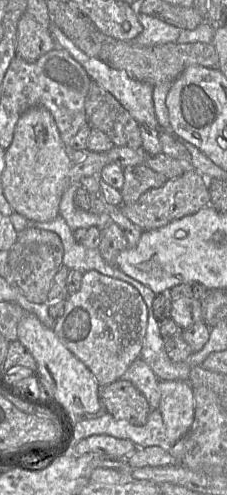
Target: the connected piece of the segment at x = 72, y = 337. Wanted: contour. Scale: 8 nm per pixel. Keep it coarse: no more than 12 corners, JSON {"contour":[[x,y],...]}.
{"contour":[[91,270],[53,331],[99,386],[140,357],[147,305]]}

